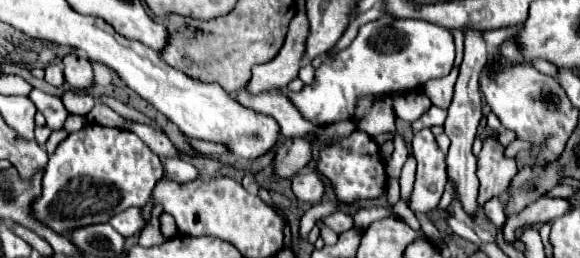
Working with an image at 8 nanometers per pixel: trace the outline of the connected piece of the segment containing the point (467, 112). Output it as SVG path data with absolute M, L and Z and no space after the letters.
M464 31L464 61L460 65L460 75L456 81L456 89L454 89L454 99L452 105L448 107L448 117L444 123L444 133L450 137L452 145L450 151L446 155L446 165L448 165L448 179L456 185L458 193L460 193L460 201L462 207L468 215L474 215L478 209L476 203L476 195L478 195L478 179L476 179L476 155L472 153L472 143L476 137L476 129L478 123L482 119L482 99L480 99L480 75L484 69L484 63L488 61L488 49L486 49L486 41L482 39L484 31Z

